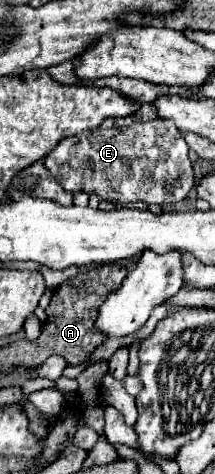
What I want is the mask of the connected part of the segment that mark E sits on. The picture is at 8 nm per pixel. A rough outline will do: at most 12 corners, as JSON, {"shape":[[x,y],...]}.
{"shape":[[172,122],[88,130],[46,158],[70,192],[174,204],[194,186]]}

